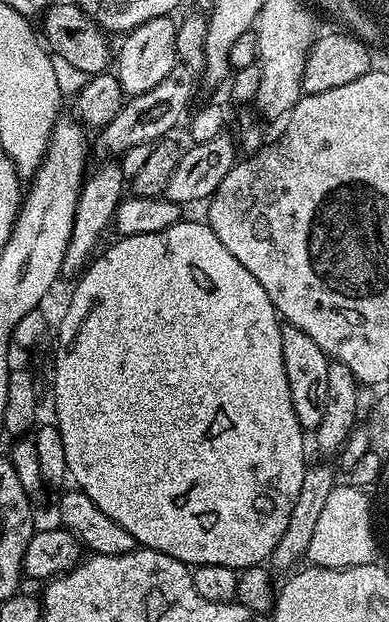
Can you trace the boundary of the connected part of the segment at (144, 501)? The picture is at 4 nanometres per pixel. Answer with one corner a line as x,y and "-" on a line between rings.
182,219
163,231
121,237
98,261
97,259
98,257
80,274
81,282
74,287
73,294
69,297
65,318
62,319
61,326
57,329
57,358
53,361
53,409
57,412
55,424
57,430
65,435
63,451
67,451
68,476
71,481
73,477
72,484
85,493
91,499
91,503
95,503
95,507
99,507
99,511
103,511
103,515
115,519
115,523
119,523
119,527
127,527
127,531
131,531
138,546
154,549
163,555
171,555
187,566
218,565
240,571
252,565
268,562
273,556
275,547
283,539
283,530
287,527
287,519
291,519
291,507
295,507
295,499
299,499
299,491
303,487
303,475
307,468
307,460
305,461
307,433
301,428
291,399
291,387
287,383
287,367
281,338
283,325
279,320
277,308
271,303
267,291
263,291
263,287
259,287
259,279
255,279
255,275
251,275
251,271
247,271
247,267
243,267
243,263
239,263
239,259
235,259
235,255
231,255
231,251
227,251
227,247
223,247
223,243
219,243
219,235
215,235
213,228
204,220

